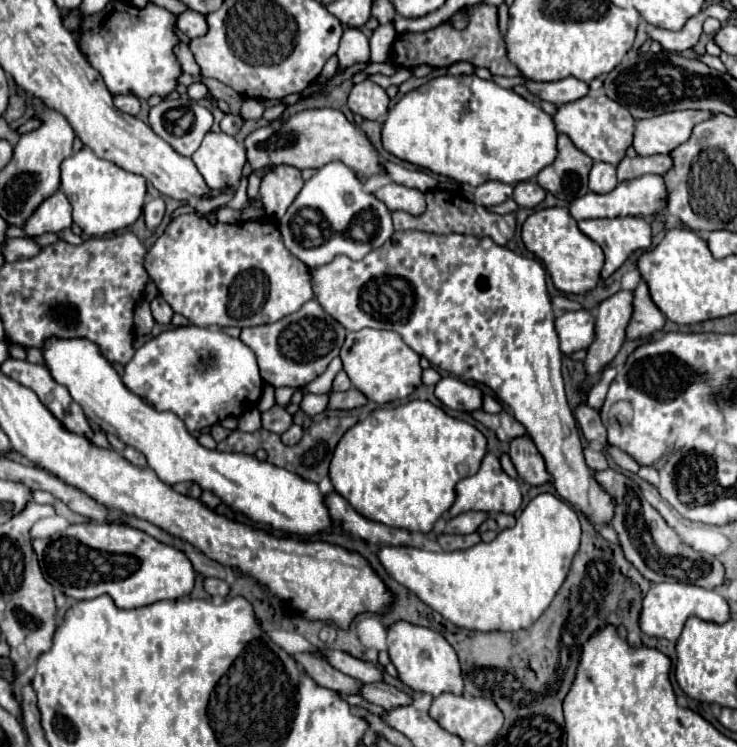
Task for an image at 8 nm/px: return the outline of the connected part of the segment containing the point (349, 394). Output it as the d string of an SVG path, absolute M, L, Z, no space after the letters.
M351 387L349 391L343 391L343 393L331 393L329 409L355 409L355 407L363 407L365 403L367 403L367 397L359 393L355 387Z

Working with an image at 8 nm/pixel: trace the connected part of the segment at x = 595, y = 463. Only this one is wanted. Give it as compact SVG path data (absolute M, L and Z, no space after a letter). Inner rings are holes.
M585 449L583 453L585 453L585 461L587 461L587 465L589 465L593 471L603 471L603 469L609 467L609 465L607 465L607 459L605 459L605 455L603 455L601 451Z

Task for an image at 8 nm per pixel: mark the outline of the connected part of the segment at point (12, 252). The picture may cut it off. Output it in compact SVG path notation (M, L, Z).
M13 237L7 241L3 255L5 255L5 261L19 261L19 259L35 257L35 253L39 253L39 249L43 249L43 247L39 243L35 243L33 239Z

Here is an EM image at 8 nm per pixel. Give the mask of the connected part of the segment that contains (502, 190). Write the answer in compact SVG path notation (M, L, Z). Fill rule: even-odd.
M487 181L483 185L479 185L475 191L475 203L477 205L499 205L505 199L509 199L513 195L513 187L501 181Z

